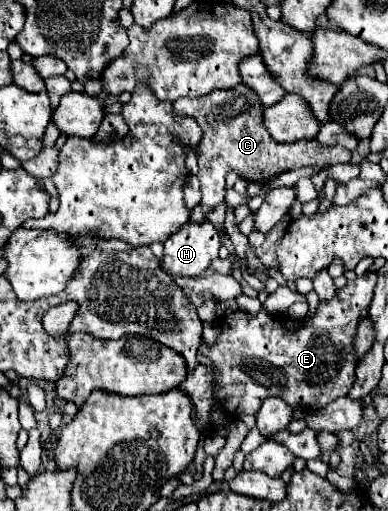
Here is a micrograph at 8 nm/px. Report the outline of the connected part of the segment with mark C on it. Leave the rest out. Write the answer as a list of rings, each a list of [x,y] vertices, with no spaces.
[[[236,85],[232,89],[216,89],[200,99],[180,99],[174,103],[176,113],[192,115],[200,129],[202,141],[198,145],[198,181],[202,189],[202,201],[192,211],[194,223],[204,223],[206,213],[220,203],[224,203],[224,177],[230,171],[236,171],[240,177],[252,183],[268,183],[278,173],[300,169],[300,167],[316,167],[326,169],[336,163],[350,163],[352,151],[344,149],[342,145],[324,147],[316,139],[300,141],[300,143],[278,143],[270,137],[268,129],[262,123],[262,105],[256,93],[246,85]]]

